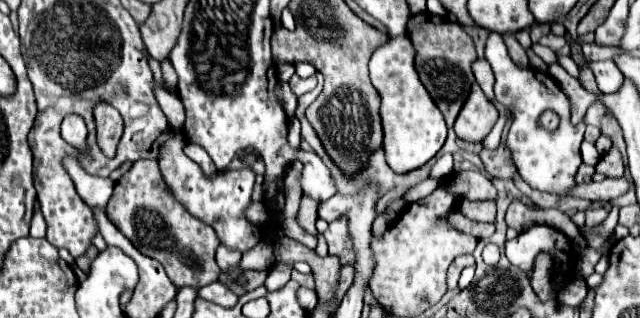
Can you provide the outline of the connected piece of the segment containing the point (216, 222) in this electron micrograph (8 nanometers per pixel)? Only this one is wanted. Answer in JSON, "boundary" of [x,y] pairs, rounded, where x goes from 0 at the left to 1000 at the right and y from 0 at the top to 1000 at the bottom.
{"boundary":[[[272,412],[269,437],[256,450],[253,487],[247,500],[253,563],[263,588],[263,601],[278,626],[278,638],[288,645],[288,657],[297,664],[306,689],[316,689],[319,701],[328,701],[344,752],[344,764],[363,789],[388,789],[403,770],[409,752],[409,733],[400,708],[394,708],[384,689],[384,657],[394,638],[394,594],[397,594],[397,538],[391,525],[381,531],[356,531],[353,544],[331,544],[328,557],[319,550],[314,528],[288,487],[288,431],[275,425],[284,412]]]}

